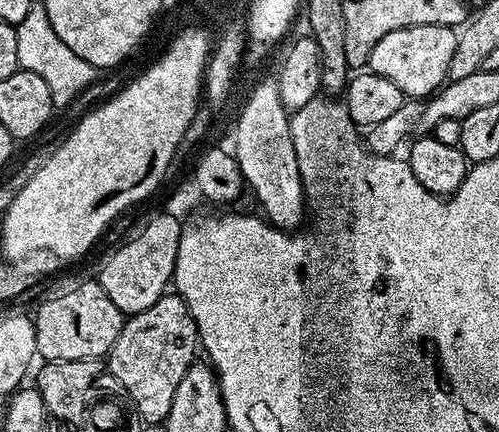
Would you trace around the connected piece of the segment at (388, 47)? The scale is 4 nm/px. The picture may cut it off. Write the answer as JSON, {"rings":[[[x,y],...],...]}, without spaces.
{"rings":[[[453,25],[425,26],[392,36],[376,48],[373,69],[388,76],[407,99],[429,99],[454,78],[456,52],[460,48],[460,34],[454,29]]]}

